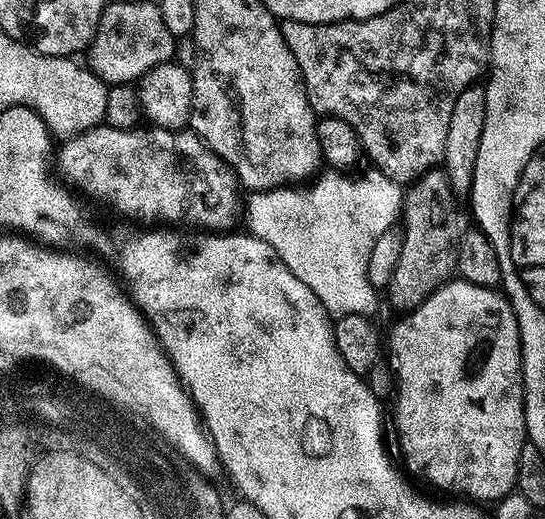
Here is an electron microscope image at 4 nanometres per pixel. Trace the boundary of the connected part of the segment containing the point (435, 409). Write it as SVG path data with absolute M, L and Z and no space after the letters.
M452 280L437 288L415 310L399 316L391 335L386 335L385 350L389 355L389 365L393 375L393 399L395 398L395 438L399 441L399 450L403 453L402 465L407 465L406 473L412 479L424 478L431 486L439 490L448 490L451 494L464 494L472 503L498 503L515 490L517 480L517 460L521 448L528 441L525 404L523 403L523 345L519 339L519 325L515 309L498 289L488 286L469 284L462 280Z

